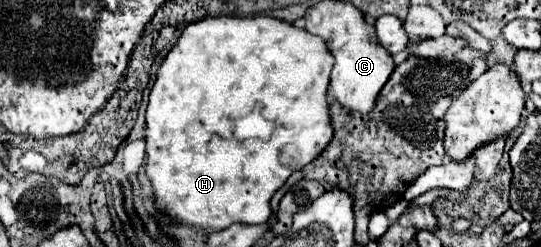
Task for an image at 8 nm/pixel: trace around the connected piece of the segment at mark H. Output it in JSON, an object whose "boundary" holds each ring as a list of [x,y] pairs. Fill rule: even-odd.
{"boundary":[[[205,17],[201,21],[189,23],[183,31],[183,35],[179,37],[179,41],[175,43],[175,47],[167,53],[165,61],[161,63],[159,71],[157,71],[157,81],[149,93],[149,105],[147,105],[147,177],[153,185],[155,191],[155,203],[157,209],[163,211],[165,215],[169,215],[171,219],[177,219],[185,225],[195,225],[207,231],[223,231],[225,227],[233,225],[233,223],[247,223],[247,225],[259,225],[265,223],[271,215],[271,207],[269,201],[273,197],[273,193],[287,181],[287,177],[297,171],[303,169],[307,163],[311,163],[327,145],[329,139],[333,139],[333,127],[331,127],[331,119],[329,119],[329,103],[327,103],[327,87],[329,87],[329,73],[333,67],[333,55],[331,51],[325,47],[325,43],[321,43],[321,39],[317,39],[315,35],[311,35],[305,29],[299,29],[287,21],[275,19],[275,17]],[[259,105],[261,107],[261,115],[269,121],[273,121],[277,125],[273,137],[269,141],[259,141],[259,139],[237,139],[233,135],[235,131],[235,121],[243,115],[247,115],[251,109]]]}

